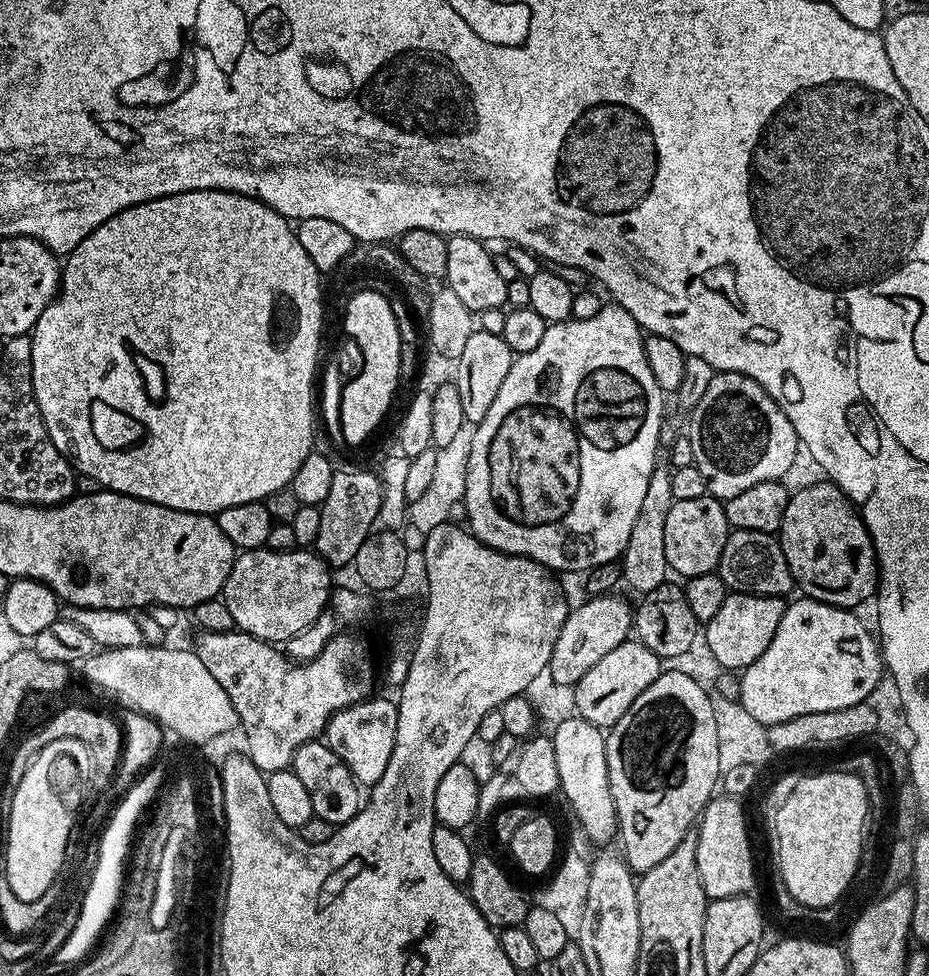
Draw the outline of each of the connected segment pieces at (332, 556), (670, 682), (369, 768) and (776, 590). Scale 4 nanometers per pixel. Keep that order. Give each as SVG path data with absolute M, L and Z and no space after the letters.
M336 471L334 482L330 482L330 494L326 494L323 504L319 505L322 522L318 525L318 538L314 545L316 555L333 569L344 568L347 564L349 567L355 561L358 550L362 550L362 542L372 535L374 525L379 521L382 498L381 477L375 471Z
M661 671L660 677L654 682L650 682L650 686L646 686L646 690L642 690L642 694L638 694L638 698L634 698L630 710L626 710L626 714L622 714L622 718L618 718L618 722L612 725L607 733L604 745L606 746L606 766L608 767L610 794L614 798L614 806L616 807L618 841L620 840L621 846L624 847L622 855L627 860L633 873L643 874L654 870L654 866L658 866L658 862L663 862L673 852L674 846L678 846L678 842L682 842L682 838L690 835L694 825L700 819L700 813L704 811L708 801L713 799L714 793L721 783L722 773L718 766L718 726L714 722L712 697L706 689L698 686L698 682L694 682L694 678L689 678L686 674L678 674L677 672Z
M376 699L361 700L359 704L352 704L334 713L326 729L327 746L344 760L345 766L360 786L371 786L378 782L378 778L382 778L390 762L390 754L394 754L394 738L398 734L397 701Z
M741 528L731 529L726 538L726 546L722 546L722 558L718 565L718 575L732 592L745 592L755 596L779 596L784 598L787 597L787 592L793 591L794 588L792 571L786 562L786 554L782 554L779 539L770 532L742 530Z

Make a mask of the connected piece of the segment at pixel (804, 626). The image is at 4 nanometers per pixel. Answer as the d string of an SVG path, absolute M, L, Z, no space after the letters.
M799 599L794 601L793 604L789 603L785 607L782 614L782 622L778 622L778 630L774 634L770 646L766 646L766 651L762 653L762 658L758 658L758 662L754 662L749 668L743 669L739 673L740 694L738 699L740 705L748 711L750 718L754 718L758 723L765 726L771 726L778 722L786 722L790 718L798 718L802 714L818 714L826 710L842 710L846 706L865 703L871 697L872 692L876 689L878 682L886 672L884 658L880 651L877 637L856 617L855 611L847 608L836 608L833 604L823 604L821 600Z

